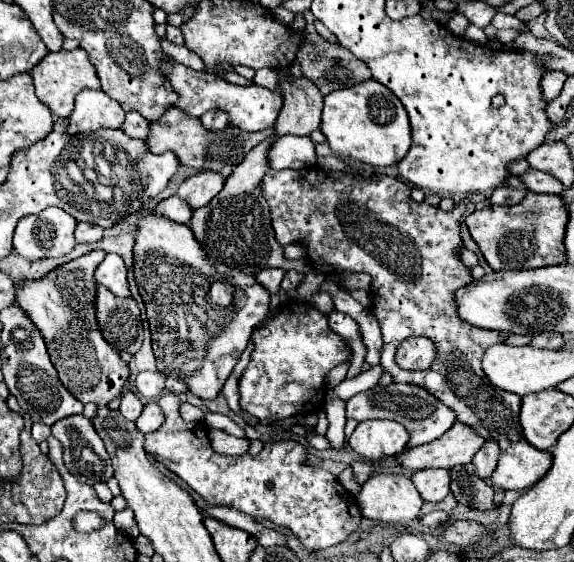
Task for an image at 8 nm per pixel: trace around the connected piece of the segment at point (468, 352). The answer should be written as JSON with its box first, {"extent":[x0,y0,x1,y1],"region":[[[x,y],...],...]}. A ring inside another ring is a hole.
{"extent":[262,166,552,490],"region":[[[310,166],[304,170],[292,172],[278,172],[266,174],[262,184],[262,194],[270,204],[272,214],[272,228],[276,232],[276,240],[280,246],[288,244],[304,244],[306,256],[310,264],[324,274],[342,274],[342,272],[366,272],[372,276],[372,314],[376,316],[380,330],[382,330],[382,356],[380,364],[386,372],[392,374],[394,382],[408,382],[426,388],[432,396],[444,402],[448,408],[456,412],[456,418],[464,424],[480,424],[484,426],[494,440],[500,438],[500,458],[498,466],[490,476],[490,484],[502,490],[518,490],[534,486],[552,466],[552,454],[542,452],[534,446],[528,446],[528,440],[522,434],[522,426],[518,420],[520,412],[520,396],[500,390],[490,384],[486,378],[480,362],[488,346],[506,342],[510,336],[508,332],[500,330],[486,330],[464,322],[458,316],[456,304],[456,290],[468,286],[474,278],[470,268],[460,260],[462,236],[460,236],[460,216],[464,214],[466,206],[456,202],[452,210],[444,212],[438,206],[430,206],[426,202],[414,202],[410,198],[408,184],[390,178],[364,178],[364,176],[350,176],[344,172],[324,172],[318,166]],[[410,336],[424,336],[436,344],[436,358],[428,370],[408,372],[402,370],[394,362],[396,348],[402,340]]]}

